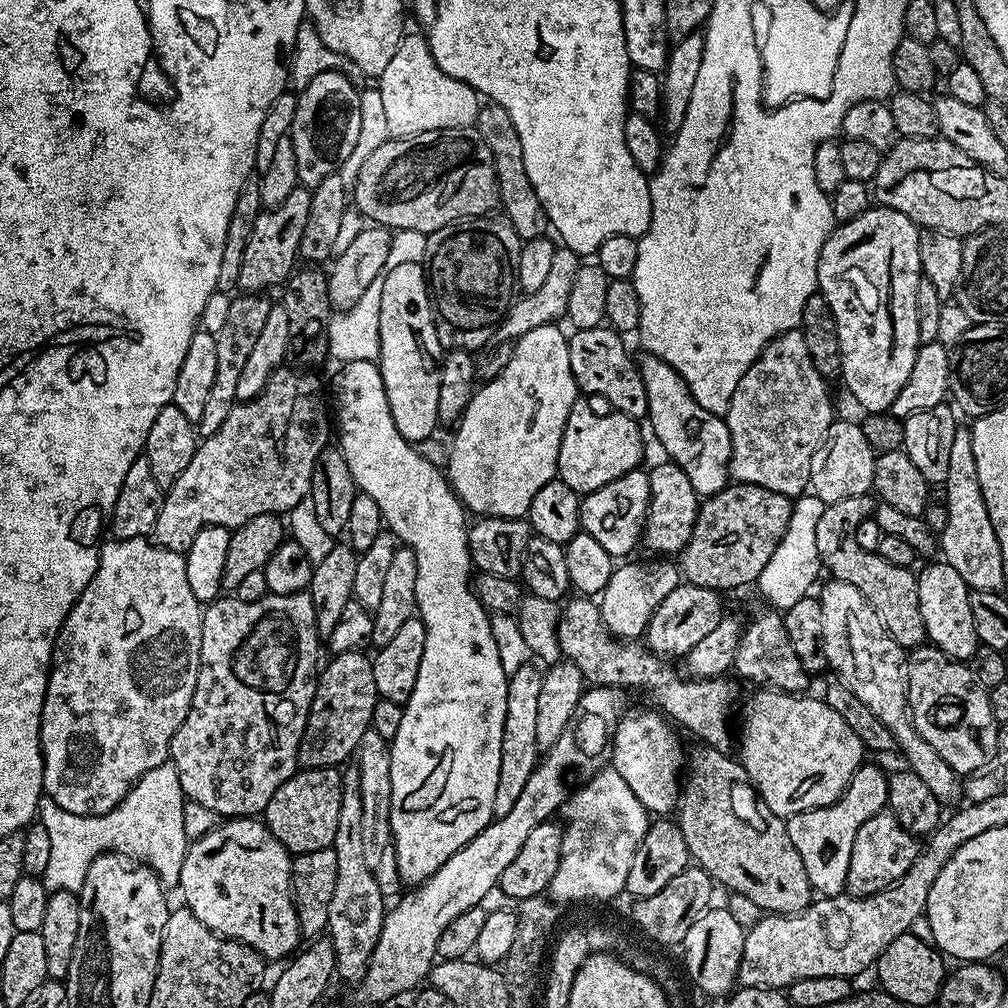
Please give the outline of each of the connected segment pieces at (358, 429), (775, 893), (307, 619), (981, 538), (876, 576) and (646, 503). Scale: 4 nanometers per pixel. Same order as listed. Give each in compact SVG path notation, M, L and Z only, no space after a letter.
M359 360L358 362L343 361L339 365L340 373L336 376L336 381L333 382L332 388L336 391L336 404L334 400L334 424L340 427L340 441L338 447L341 454L346 458L346 466L350 466L350 474L354 474L354 482L357 489L366 494L370 494L370 498L374 498L374 502L378 502L378 510L382 510L382 518L386 525L387 531L391 532L396 537L401 545L412 549L416 554L416 561L418 562L418 582L416 583L416 606L420 620L426 626L426 646L422 650L422 666L418 666L418 682L414 682L414 694L410 694L407 704L403 705L404 713L402 714L402 726L398 726L398 734L394 734L394 738L390 741L392 753L390 754L390 830L392 831L391 844L396 850L397 866L400 871L401 881L408 886L419 886L423 884L426 878L430 878L434 874L434 870L438 870L438 866L442 866L442 862L446 862L446 858L450 858L450 854L454 854L458 850L462 850L462 846L466 846L466 842L470 842L475 838L479 832L487 824L491 824L494 817L492 811L494 810L494 790L498 790L498 766L502 766L502 730L506 726L506 698L508 697L508 677L509 673L504 671L502 666L502 658L498 658L498 642L494 642L494 634L492 633L492 621L490 614L480 605L480 600L476 597L476 593L472 590L472 581L474 579L474 565L470 554L468 553L468 529L470 527L469 521L464 521L466 517L466 509L460 503L459 498L455 492L452 491L452 485L448 482L448 477L443 471L440 472L423 456L420 452L415 452L413 445L406 439L402 438L402 434L398 434L398 426L394 426L394 418L390 414L390 402L386 398L386 386L382 382L382 374L380 373L379 363L375 360Z
M708 745L696 748L686 760L680 803L676 811L676 823L682 830L691 859L707 870L713 881L730 888L731 893L748 898L759 911L777 915L796 915L804 911L814 900L814 893L802 856L790 839L787 821L774 814L766 802L762 802L735 757L730 758L729 753Z
M308 591L295 592L289 596L273 596L271 594L262 597L258 602L242 602L235 598L217 598L203 609L200 617L202 626L202 646L200 647L200 665L198 666L198 682L194 686L194 698L190 710L186 714L186 722L178 726L174 738L170 742L168 751L170 763L178 772L178 782L182 786L185 797L194 803L201 803L216 812L220 818L252 818L263 813L264 807L274 798L274 790L282 786L298 770L296 755L300 749L300 739L304 733L304 727L308 724L308 711L314 698L314 690L318 679L318 663L316 655L322 652L321 637L316 634L314 622L314 602Z
M957 427L954 434L954 443L950 446L950 470L942 487L948 507L946 530L938 536L939 551L942 554L944 551L943 563L954 566L969 589L1000 592L1006 580L1006 573L1002 570L1002 550L982 498L982 486L978 486L978 462L974 462L972 433L967 427Z
M871 495L855 496L854 498L842 498L842 502L834 502L827 505L818 518L816 533L818 534L818 554L820 563L825 569L832 571L831 575L842 582L850 582L870 602L874 614L882 622L882 626L898 642L900 647L905 650L919 648L926 640L926 626L922 622L922 610L918 610L918 586L916 585L917 573L911 567L903 568L902 566L891 564L879 555L877 551L867 552L862 550L861 546L855 541L856 528L864 519L873 515L874 500Z
M637 470L630 474L622 474L622 478L614 478L614 482L606 482L598 490L587 493L580 502L580 527L590 534L602 550L606 550L614 558L628 558L641 543L644 534L644 519L648 517L650 506L650 482L648 472Z

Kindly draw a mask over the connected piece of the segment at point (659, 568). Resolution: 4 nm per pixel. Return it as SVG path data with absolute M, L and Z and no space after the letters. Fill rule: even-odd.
M648 558L652 560L640 560L637 564L628 564L632 562L624 562L621 566L613 567L610 574L610 582L605 586L604 591L598 597L598 607L600 609L600 617L608 631L613 637L629 642L635 641L637 638L643 637L648 631L648 623L654 614L654 610L658 610L658 606L662 606L662 598L666 598L666 594L670 594L670 590L674 590L682 582L682 573L675 563L672 564L668 558Z

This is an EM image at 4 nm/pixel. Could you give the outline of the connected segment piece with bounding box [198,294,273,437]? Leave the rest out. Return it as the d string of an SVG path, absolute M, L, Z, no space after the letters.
M240 294L229 302L230 310L226 324L215 335L218 342L218 370L214 373L214 386L210 389L210 399L206 401L206 410L202 413L198 425L201 437L218 434L222 430L222 422L226 422L226 414L238 403L238 378L246 366L246 358L258 342L258 334L262 334L262 325L266 322L266 314L270 314L273 301L267 300L264 294Z

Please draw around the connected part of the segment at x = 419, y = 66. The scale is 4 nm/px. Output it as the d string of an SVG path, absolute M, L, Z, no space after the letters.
M405 34L400 39L394 58L378 78L378 89L382 94L383 109L386 110L387 125L392 138L413 136L430 130L447 128L471 128L475 125L482 107L482 97L466 82L450 78L434 62L430 54L428 39L423 34Z

